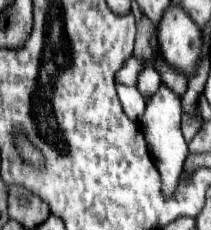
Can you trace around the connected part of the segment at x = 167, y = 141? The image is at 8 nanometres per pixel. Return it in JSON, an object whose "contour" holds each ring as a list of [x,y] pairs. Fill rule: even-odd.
{"contour":[[[160,82],[160,88],[152,94],[152,98],[146,104],[146,112],[142,116],[142,128],[144,136],[148,140],[152,160],[160,172],[162,178],[162,194],[168,198],[178,186],[182,164],[184,164],[184,136],[180,130],[180,112],[182,112],[182,96],[178,96],[174,90],[170,90],[164,82]]]}

